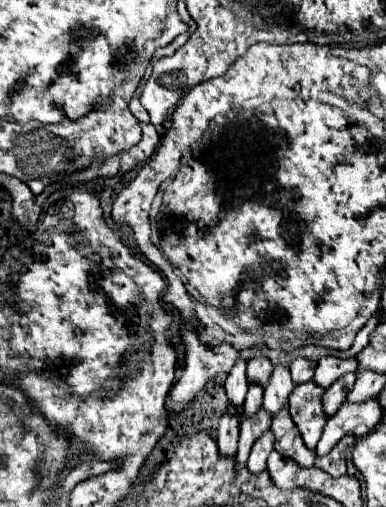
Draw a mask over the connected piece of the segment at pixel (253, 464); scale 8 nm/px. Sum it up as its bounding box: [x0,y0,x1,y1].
[248,429,274,473]

